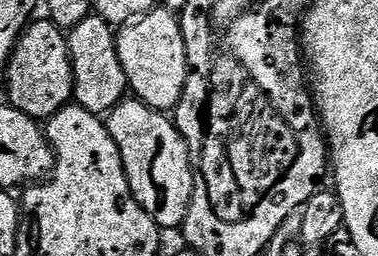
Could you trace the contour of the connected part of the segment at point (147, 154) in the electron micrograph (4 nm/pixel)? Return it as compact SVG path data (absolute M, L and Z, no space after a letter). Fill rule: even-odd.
M136 99L120 101L107 114L109 133L121 152L125 174L136 199L162 230L184 226L193 194L189 149L176 124L164 112Z

